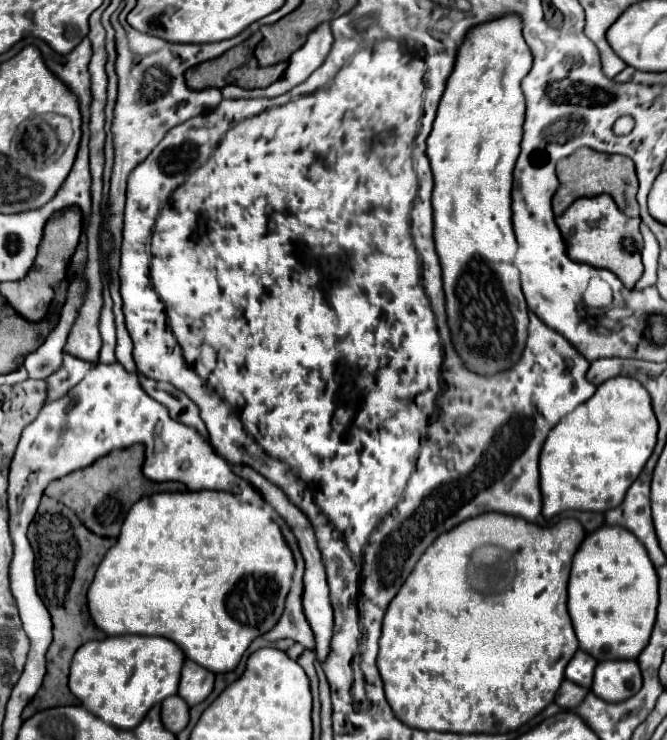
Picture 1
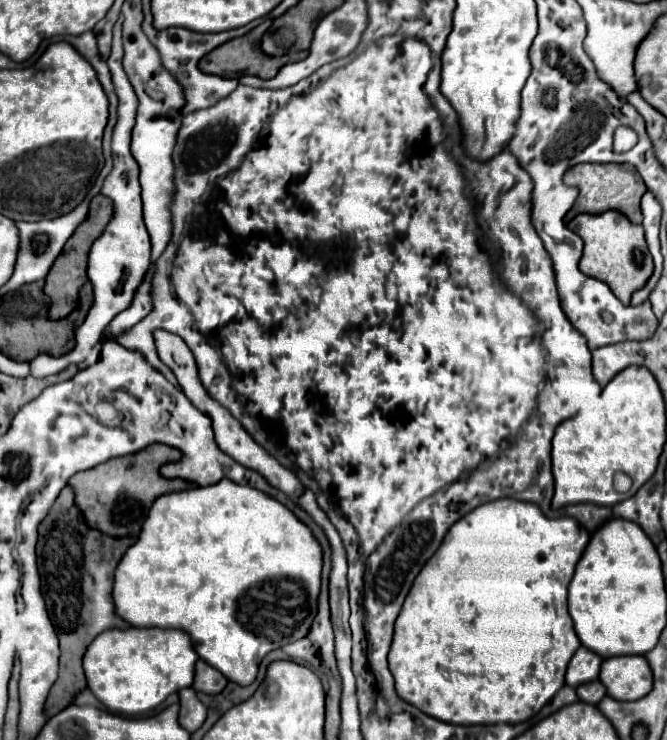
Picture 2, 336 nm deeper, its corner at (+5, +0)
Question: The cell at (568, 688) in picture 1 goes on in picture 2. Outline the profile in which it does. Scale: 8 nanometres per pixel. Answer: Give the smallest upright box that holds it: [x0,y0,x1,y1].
[576,681,606,705]

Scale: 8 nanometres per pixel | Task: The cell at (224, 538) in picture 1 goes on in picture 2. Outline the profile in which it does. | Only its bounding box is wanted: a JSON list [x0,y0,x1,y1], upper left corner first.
[112,479,322,685]

